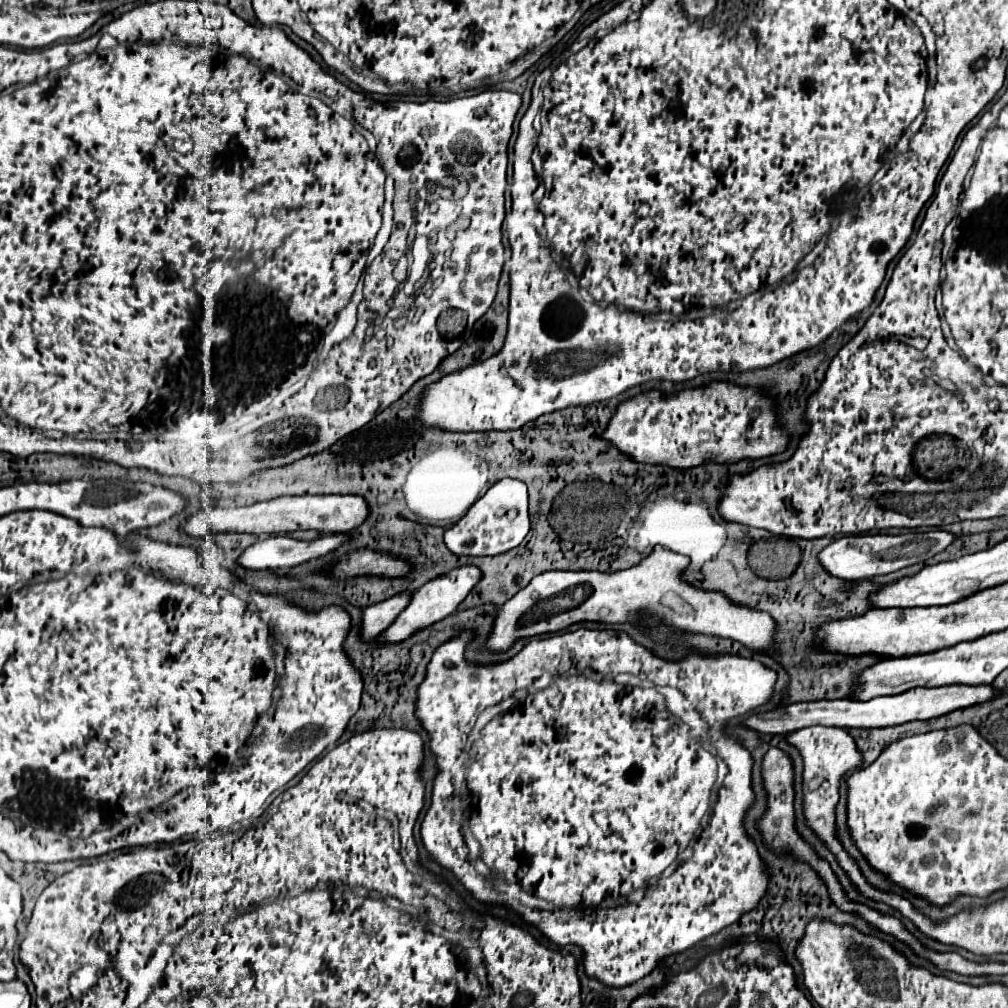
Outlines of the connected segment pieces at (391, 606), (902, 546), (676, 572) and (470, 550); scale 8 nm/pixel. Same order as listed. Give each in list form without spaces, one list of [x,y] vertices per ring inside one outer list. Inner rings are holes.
[[[410,592],[396,594],[396,598],[388,598],[384,602],[378,602],[374,606],[368,606],[362,610],[362,622],[360,622],[360,638],[368,642],[368,638],[376,638],[376,634],[384,632],[386,626],[390,626],[410,602]]]
[[[930,530],[930,532],[908,532],[908,534],[876,534],[876,536],[844,536],[828,544],[818,554],[820,566],[832,574],[834,578],[842,580],[866,580],[878,574],[890,574],[904,566],[912,566],[916,562],[924,562],[934,554],[942,552],[952,544],[954,536],[944,530]]]
[[[656,546],[654,552],[638,566],[620,570],[614,574],[602,572],[544,572],[536,576],[526,588],[510,598],[494,618],[490,634],[486,638],[486,652],[502,654],[512,648],[516,640],[532,638],[546,632],[558,632],[578,622],[616,624],[648,612],[664,618],[668,624],[700,634],[722,636],[738,640],[750,648],[764,648],[770,644],[770,636],[776,630],[774,620],[766,612],[750,610],[732,604],[720,592],[704,592],[680,580],[680,570],[690,564],[688,556],[670,552]]]
[[[504,478],[496,482],[468,514],[444,532],[444,544],[456,556],[496,556],[516,548],[528,534],[528,494],[526,484],[520,480]]]

